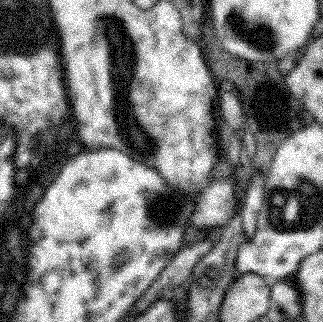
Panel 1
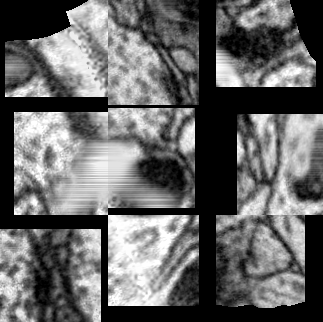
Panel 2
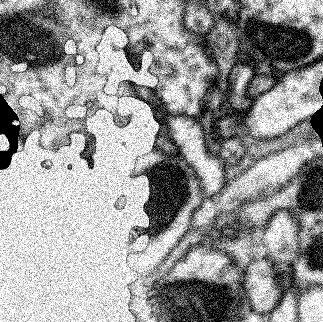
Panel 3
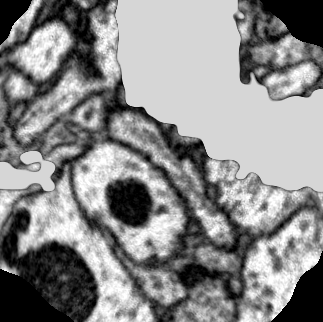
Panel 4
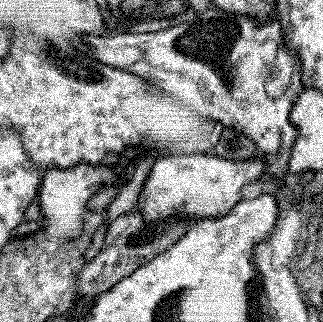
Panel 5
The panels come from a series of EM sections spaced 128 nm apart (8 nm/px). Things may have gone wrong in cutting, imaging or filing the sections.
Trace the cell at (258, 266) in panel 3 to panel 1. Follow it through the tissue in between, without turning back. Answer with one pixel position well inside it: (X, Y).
(251, 297)

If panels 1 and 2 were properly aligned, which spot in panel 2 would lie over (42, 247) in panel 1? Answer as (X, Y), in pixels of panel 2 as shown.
(78, 286)

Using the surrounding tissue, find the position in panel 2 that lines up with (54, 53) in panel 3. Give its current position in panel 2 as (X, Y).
(35, 71)

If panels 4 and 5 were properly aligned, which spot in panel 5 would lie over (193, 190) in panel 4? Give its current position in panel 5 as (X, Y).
(123, 154)

